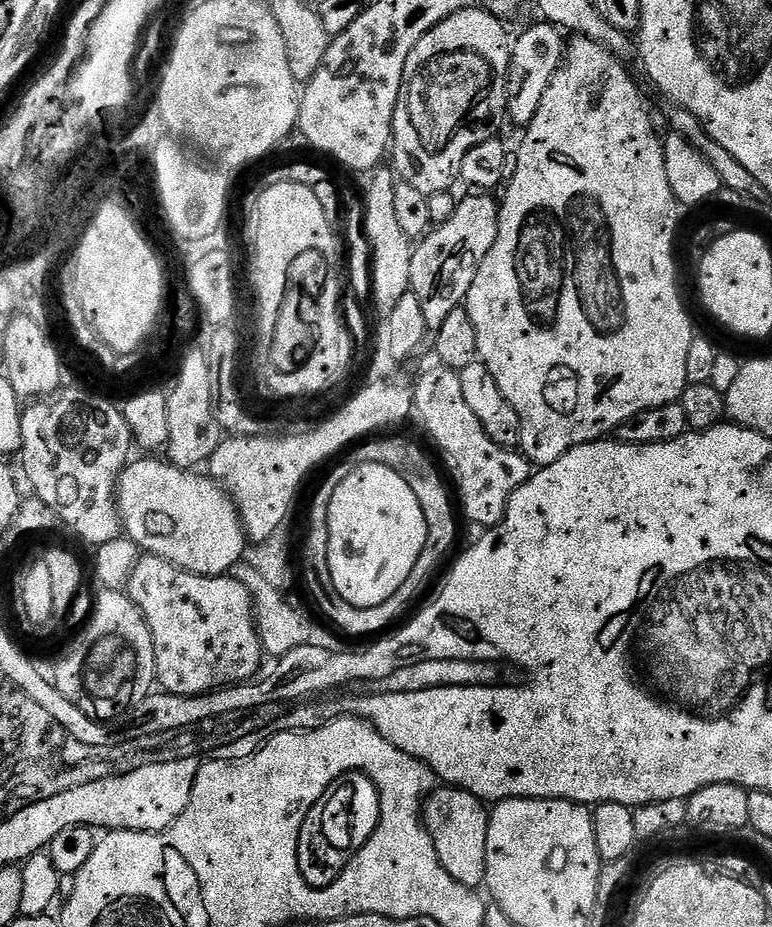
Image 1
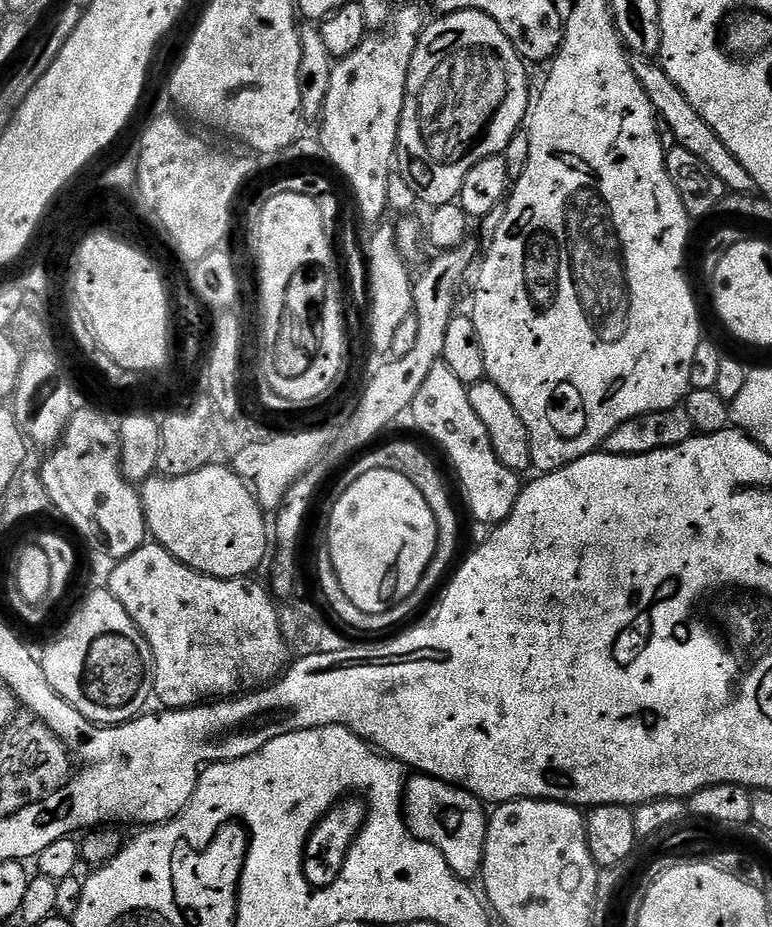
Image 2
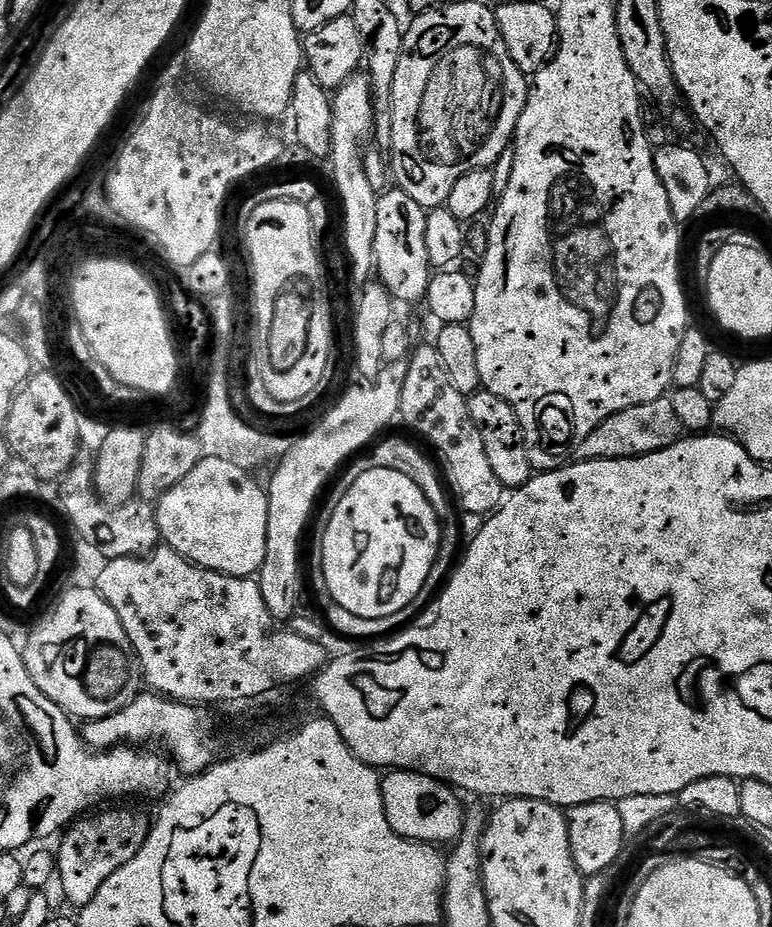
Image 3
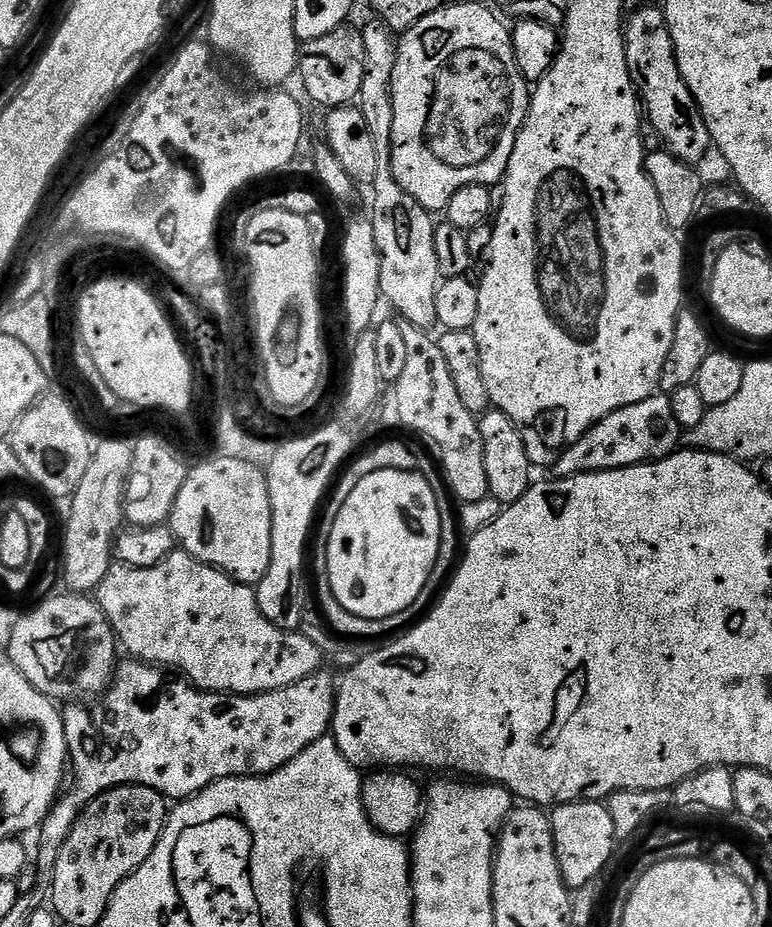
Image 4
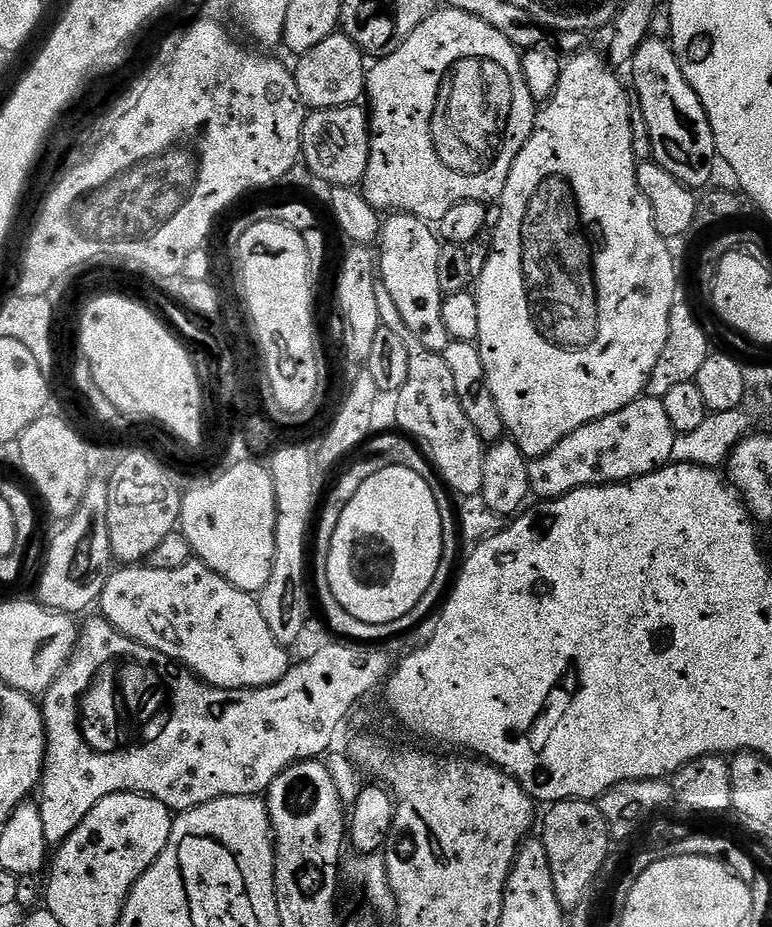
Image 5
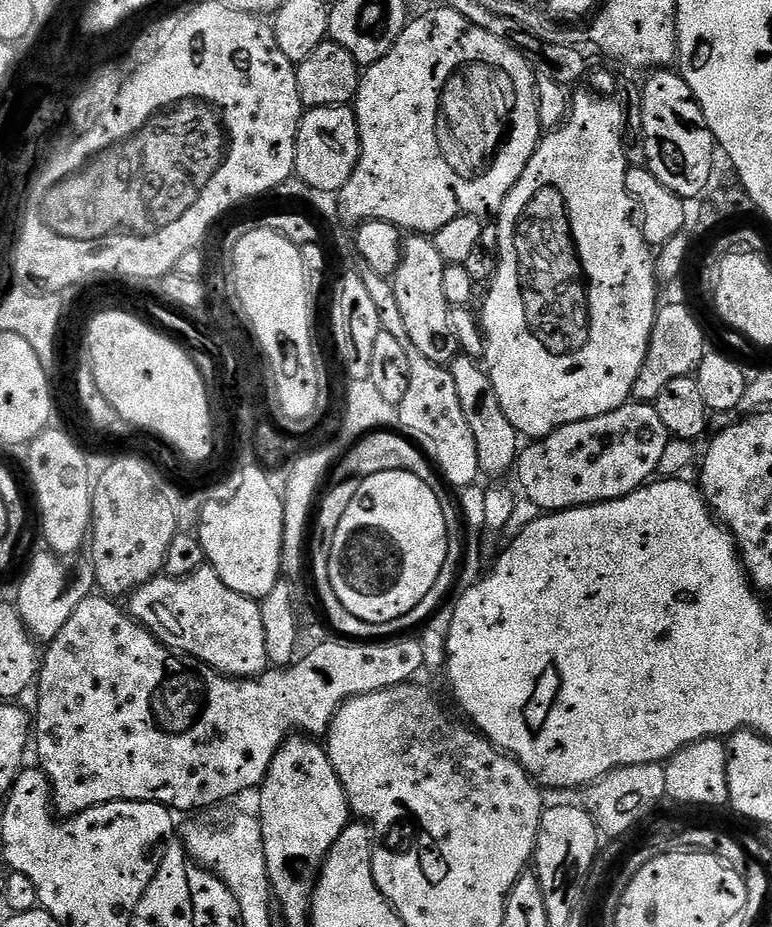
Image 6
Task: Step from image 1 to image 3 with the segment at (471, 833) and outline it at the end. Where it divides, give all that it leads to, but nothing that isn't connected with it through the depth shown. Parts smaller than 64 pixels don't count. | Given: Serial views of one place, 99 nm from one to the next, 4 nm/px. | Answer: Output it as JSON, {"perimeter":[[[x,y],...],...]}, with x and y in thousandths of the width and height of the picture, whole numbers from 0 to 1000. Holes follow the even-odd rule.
{"perimeter":[[[508,831],[494,840],[495,865],[500,876],[500,887],[518,902],[527,906],[543,906],[547,910],[584,912],[595,906],[596,894],[601,891],[604,875],[596,868],[597,860],[582,847],[540,833]]]}

